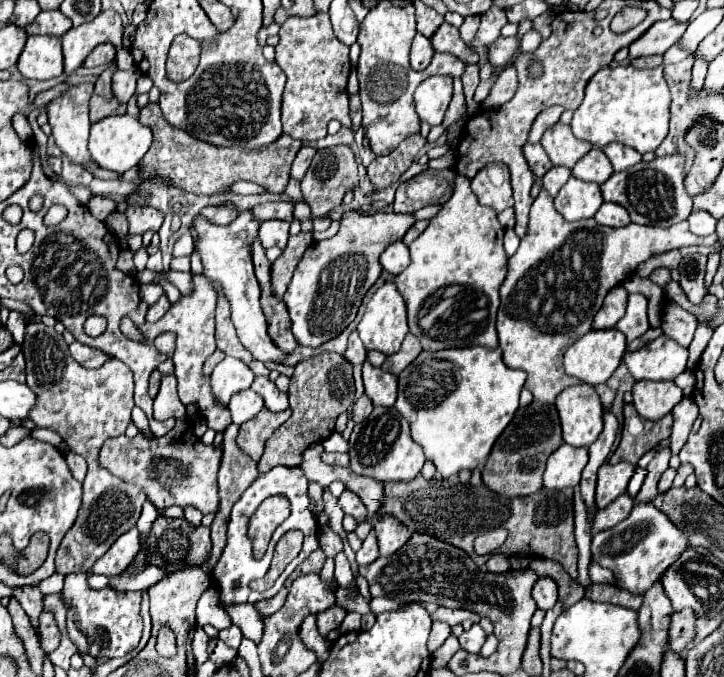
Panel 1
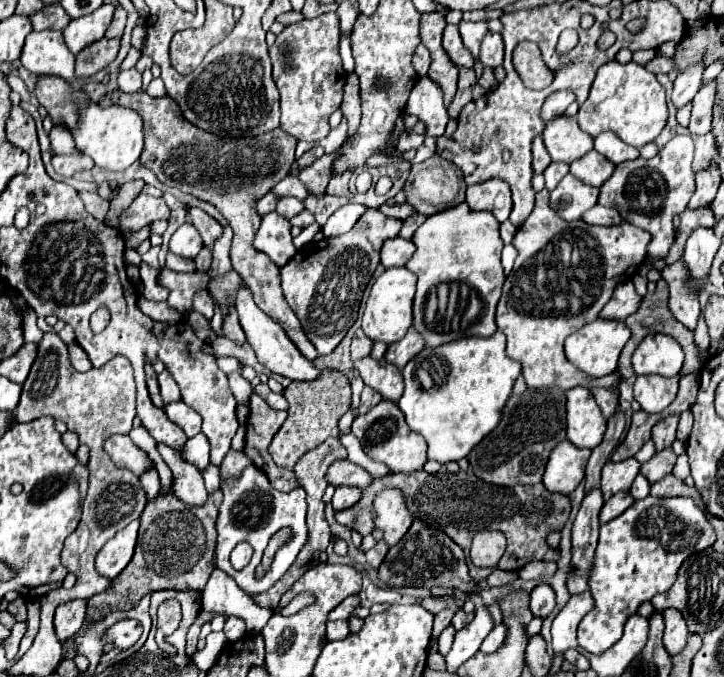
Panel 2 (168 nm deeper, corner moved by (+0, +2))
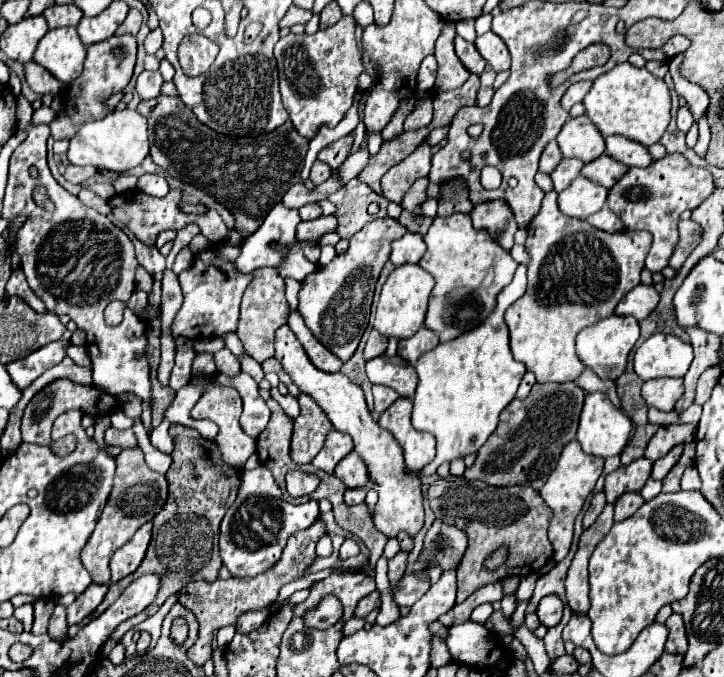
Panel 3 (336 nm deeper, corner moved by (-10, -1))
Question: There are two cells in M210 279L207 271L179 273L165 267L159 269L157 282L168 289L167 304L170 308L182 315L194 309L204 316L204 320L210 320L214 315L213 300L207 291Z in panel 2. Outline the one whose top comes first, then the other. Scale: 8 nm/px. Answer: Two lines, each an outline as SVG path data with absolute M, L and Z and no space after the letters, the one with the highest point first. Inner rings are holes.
M165 267L159 269L157 282L168 289L168 306L186 315L193 310L194 292L207 289L210 279L207 271L179 273Z
M201 289L193 294L192 308L204 316L204 320L210 320L214 315L213 300L210 298L211 294L207 289Z

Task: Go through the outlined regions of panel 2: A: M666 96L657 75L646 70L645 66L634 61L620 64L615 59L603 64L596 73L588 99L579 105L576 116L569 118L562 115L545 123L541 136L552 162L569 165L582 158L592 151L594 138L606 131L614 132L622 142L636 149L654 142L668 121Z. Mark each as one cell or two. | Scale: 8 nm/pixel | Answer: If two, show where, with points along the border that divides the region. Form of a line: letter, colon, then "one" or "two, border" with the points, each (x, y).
A: two, border (575, 117), (579, 127), (593, 138)

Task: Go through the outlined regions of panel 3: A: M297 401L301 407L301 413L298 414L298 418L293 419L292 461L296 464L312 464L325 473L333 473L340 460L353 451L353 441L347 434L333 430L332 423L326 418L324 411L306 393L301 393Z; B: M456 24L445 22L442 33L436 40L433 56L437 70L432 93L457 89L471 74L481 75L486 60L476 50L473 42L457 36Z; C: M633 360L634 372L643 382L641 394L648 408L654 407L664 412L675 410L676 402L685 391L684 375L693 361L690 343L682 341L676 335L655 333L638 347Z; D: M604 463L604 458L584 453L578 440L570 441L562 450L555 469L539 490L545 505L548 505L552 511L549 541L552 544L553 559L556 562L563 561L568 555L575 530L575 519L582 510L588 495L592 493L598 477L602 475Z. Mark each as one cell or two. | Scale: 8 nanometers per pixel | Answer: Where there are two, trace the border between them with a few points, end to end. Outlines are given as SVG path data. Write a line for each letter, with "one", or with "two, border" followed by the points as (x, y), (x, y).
A: two, border (332, 430), (330, 429), (325, 434), (323, 444), (310, 461), (311, 463)
B: two, border (456, 35), (453, 39), (455, 55), (470, 74)
C: two, border (682, 378), (649, 378), (643, 382)
D: one

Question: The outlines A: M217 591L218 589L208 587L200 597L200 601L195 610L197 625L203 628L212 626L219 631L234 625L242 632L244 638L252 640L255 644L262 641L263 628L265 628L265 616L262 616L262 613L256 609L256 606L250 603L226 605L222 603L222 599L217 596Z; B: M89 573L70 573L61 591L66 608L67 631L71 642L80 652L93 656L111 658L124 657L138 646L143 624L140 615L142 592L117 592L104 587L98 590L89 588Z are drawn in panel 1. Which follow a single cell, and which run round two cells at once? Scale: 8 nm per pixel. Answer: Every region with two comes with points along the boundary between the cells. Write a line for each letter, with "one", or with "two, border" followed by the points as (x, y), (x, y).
A: two, border (220, 598), (217, 604), (229, 617), (232, 624)
B: one

